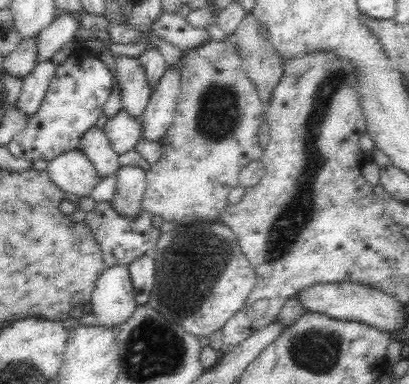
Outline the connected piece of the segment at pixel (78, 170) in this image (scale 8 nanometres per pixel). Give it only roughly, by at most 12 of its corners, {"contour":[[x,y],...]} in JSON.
{"contour":[[79,149],[48,159],[58,188],[90,196],[101,179]]}

